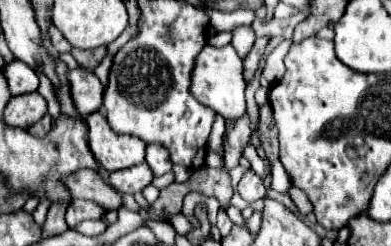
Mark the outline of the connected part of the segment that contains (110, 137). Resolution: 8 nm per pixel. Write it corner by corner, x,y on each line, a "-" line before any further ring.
101,111
87,117
89,147
107,171
119,171
145,161
145,141
133,135
117,135
109,129

